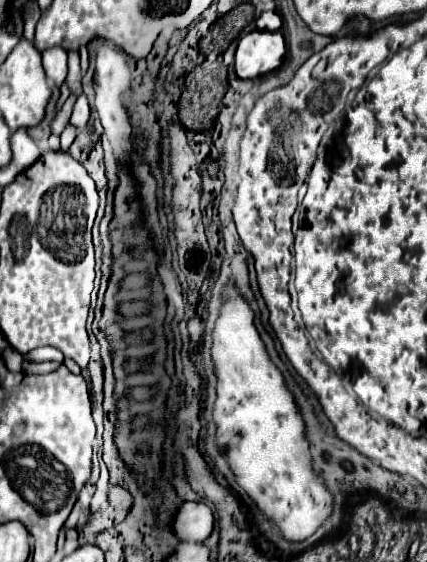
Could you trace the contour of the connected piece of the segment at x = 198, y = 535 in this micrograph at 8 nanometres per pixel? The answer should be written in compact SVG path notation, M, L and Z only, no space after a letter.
M182 502L170 522L180 542L204 542L214 526L212 510L204 502Z

